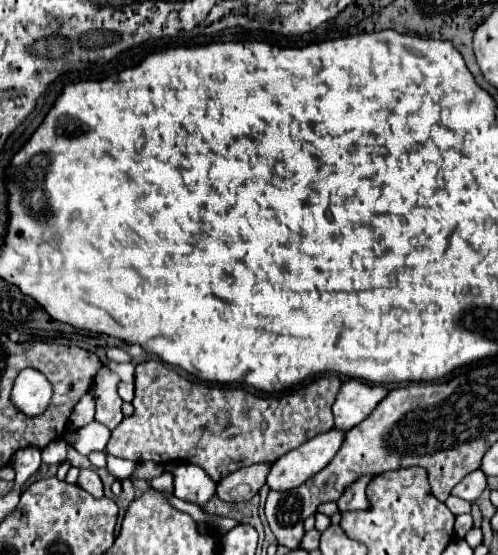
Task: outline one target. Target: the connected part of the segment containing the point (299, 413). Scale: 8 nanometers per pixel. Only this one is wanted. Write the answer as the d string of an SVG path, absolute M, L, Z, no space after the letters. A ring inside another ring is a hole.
M146 360L136 366L136 396L132 400L134 414L124 418L112 430L106 450L112 456L136 464L156 456L162 464L172 460L198 464L212 480L220 482L240 466L274 462L316 434L332 430L330 408L338 390L340 378L336 374L324 374L294 392L260 398L244 390L210 388L190 382L178 372L166 368L160 360ZM220 412L226 412L226 416Z

